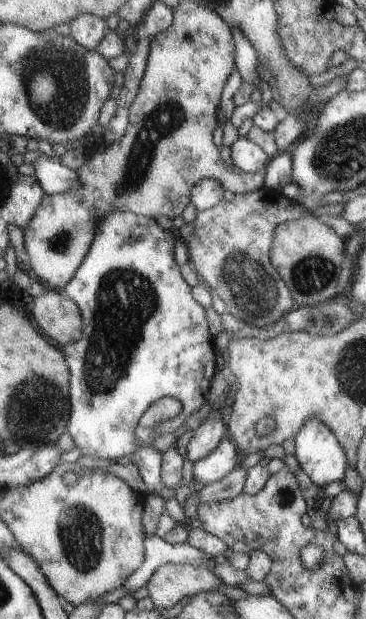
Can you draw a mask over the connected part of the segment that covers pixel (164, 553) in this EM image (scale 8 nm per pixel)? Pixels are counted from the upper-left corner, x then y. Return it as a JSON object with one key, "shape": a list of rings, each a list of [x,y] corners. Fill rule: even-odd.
{"shape":[[[156,534],[144,537],[143,557],[139,566],[126,578],[122,585],[126,594],[132,594],[144,586],[152,572],[164,563],[190,565],[208,565],[210,556],[190,547],[185,541],[181,544],[169,544]]]}

